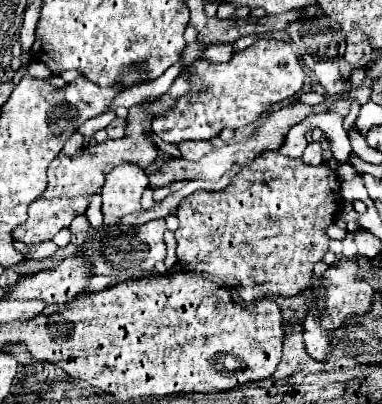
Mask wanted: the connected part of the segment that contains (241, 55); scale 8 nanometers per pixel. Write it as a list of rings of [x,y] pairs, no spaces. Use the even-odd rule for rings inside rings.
[[[259,39],[245,51],[237,51],[229,63],[211,63],[199,59],[183,67],[191,73],[191,89],[175,101],[163,115],[153,117],[151,129],[161,139],[179,145],[181,141],[207,141],[217,137],[223,129],[239,129],[253,123],[271,105],[293,97],[301,91],[305,73],[301,59],[285,41]]]

